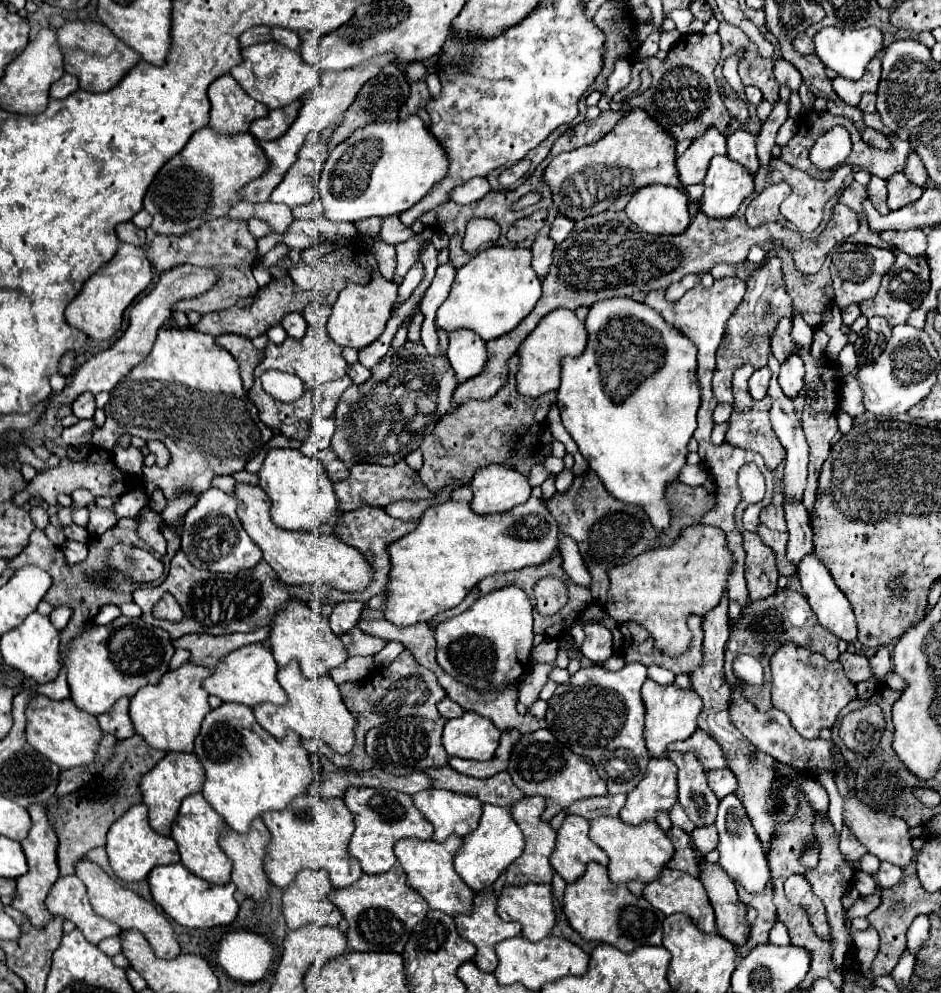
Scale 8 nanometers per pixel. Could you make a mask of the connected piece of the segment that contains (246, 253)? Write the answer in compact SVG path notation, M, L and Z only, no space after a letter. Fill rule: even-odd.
M217 218L183 236L155 236L151 246L147 248L147 256L155 264L155 268L159 268L161 272L181 264L200 266L201 258L213 258L211 262L223 270L223 276L217 282L217 286L213 286L205 296L197 296L193 300L181 300L173 306L173 310L181 310L181 312L195 310L199 314L207 314L207 312L235 306L237 300L255 296L259 292L259 286L251 274L255 250L257 250L257 242L253 242L253 238L249 236L247 222L239 222L239 220L233 222L233 220Z

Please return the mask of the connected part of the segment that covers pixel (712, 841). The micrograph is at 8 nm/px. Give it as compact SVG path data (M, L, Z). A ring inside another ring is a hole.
M705 826L705 828L695 828L691 832L691 838L693 838L693 844L695 848L705 856L707 852L715 850L717 848L717 830L715 826Z

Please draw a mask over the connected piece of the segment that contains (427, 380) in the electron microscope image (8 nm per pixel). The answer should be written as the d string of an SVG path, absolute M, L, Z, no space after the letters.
M439 332L441 340L441 354L439 356L429 356L425 352L425 346L421 342L405 342L403 348L399 350L389 350L387 356L371 368L371 378L361 384L361 386L349 386L337 408L335 408L335 434L331 440L331 448L341 456L341 460L351 466L353 462L375 462L381 466L391 466L397 460L403 460L409 452L417 450L421 440L433 432L437 426L439 416L449 412L451 408L451 396L457 388L457 380L453 374L453 368L445 356L447 348L447 336L445 332Z

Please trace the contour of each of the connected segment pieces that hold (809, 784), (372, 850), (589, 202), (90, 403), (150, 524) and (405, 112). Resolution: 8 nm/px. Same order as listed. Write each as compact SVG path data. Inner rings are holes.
M801 780L799 786L817 812L825 812L829 808L829 796L821 784L817 784L815 780Z
M349 788L345 792L345 804L355 816L355 832L349 842L349 852L361 862L365 874L383 874L389 872L397 864L397 856L393 852L395 844L403 838L433 838L433 824L417 810L411 796L403 792L383 790L383 788Z
M635 108L621 118L597 144L555 156L555 160L549 162L543 180L551 190L557 212L571 220L575 220L577 212L585 214L601 200L617 200L619 196L633 194L649 184L681 188L675 170L675 140L673 136L665 136L641 108Z
M91 392L81 394L81 396L71 404L71 408L73 408L73 416L77 416L79 420L85 420L85 418L89 420L89 418L93 418L93 414L95 414L95 410L97 410Z
M145 508L145 510L141 510L139 513L138 520L137 533L139 538L141 538L143 542L147 542L155 552L165 554L165 540L163 540L161 532L159 532L159 526L163 524L161 514Z
M423 80L413 82L413 84L411 84L411 92L409 92L409 100L407 100L405 106L401 108L399 118L405 120L407 116L417 114L417 116L425 116L425 122L429 124L429 116L427 116L427 110L425 110L425 106L427 106L429 100L431 100L431 96L429 96L427 84L425 84Z

